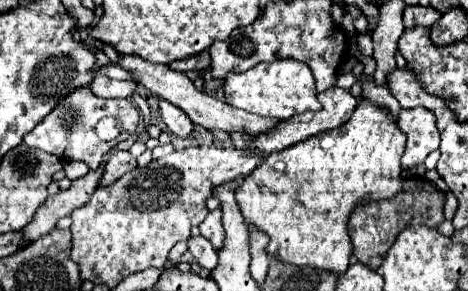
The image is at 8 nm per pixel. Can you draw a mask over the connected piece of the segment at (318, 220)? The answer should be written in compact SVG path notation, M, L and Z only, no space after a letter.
M361 99L347 125L315 135L303 143L287 147L279 153L265 157L255 171L251 171L235 191L235 199L241 207L247 223L263 229L269 235L269 255L293 265L311 265L315 269L327 269L343 273L351 259L349 241L349 215L351 211L371 199L387 199L401 189L401 155L405 137L397 127L397 119L383 107Z

